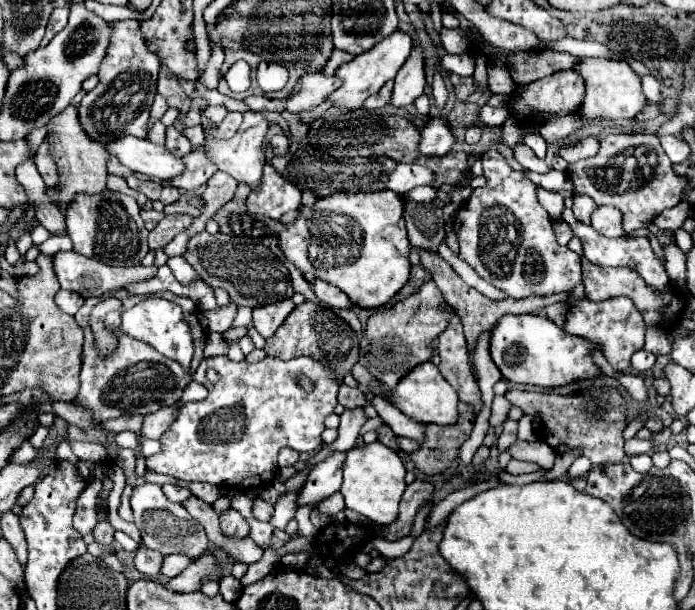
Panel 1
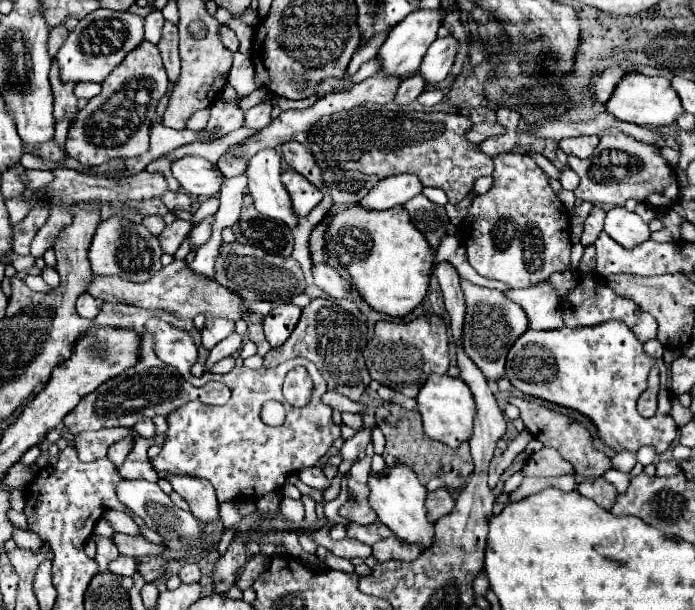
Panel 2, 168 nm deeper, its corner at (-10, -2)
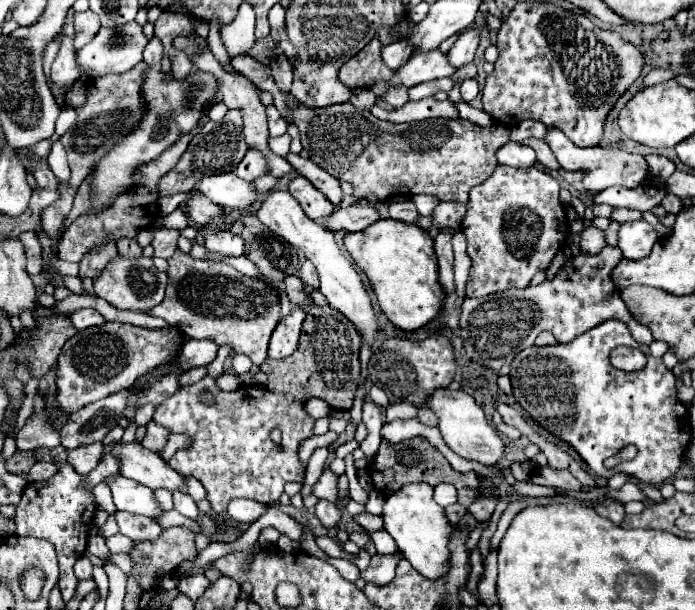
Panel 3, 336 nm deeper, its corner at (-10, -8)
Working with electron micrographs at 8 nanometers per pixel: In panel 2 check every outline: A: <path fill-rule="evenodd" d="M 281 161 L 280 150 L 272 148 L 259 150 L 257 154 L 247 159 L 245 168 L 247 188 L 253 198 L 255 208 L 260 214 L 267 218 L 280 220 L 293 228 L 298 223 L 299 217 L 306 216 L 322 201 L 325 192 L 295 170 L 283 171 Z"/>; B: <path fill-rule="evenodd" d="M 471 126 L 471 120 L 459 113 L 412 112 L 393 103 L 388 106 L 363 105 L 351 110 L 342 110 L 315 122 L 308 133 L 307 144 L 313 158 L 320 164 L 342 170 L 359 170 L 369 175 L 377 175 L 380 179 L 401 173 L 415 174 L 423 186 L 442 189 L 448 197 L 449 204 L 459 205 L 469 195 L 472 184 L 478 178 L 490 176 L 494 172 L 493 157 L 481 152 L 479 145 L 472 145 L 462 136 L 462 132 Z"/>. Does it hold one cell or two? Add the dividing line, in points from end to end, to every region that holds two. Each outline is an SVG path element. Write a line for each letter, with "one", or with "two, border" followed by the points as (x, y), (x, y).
A: two, border (282, 170), (280, 172), (281, 183), (288, 194), (291, 209), (299, 216)
B: one

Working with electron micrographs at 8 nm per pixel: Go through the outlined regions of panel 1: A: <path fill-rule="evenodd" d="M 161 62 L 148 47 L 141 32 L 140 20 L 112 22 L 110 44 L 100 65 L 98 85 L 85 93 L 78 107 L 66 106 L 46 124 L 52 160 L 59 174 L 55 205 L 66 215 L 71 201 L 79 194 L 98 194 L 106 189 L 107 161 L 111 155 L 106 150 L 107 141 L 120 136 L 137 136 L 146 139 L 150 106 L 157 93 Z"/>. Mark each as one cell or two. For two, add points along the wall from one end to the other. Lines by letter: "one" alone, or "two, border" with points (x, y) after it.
A: two, border (77, 107), (77, 117), (83, 131), (104, 146)

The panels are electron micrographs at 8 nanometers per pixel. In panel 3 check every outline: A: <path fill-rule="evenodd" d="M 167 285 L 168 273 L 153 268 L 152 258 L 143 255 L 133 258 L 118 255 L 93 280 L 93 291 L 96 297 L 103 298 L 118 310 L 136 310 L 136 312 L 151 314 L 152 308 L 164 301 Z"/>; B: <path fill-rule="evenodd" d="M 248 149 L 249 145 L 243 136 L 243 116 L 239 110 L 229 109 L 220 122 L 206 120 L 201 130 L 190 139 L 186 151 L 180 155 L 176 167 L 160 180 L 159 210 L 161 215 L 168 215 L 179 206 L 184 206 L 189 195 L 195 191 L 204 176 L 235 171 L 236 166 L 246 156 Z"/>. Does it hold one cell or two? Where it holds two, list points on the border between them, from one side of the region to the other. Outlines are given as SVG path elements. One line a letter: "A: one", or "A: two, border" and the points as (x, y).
A: one
B: two, border (189, 194), (187, 192), (179, 192), (160, 197)

